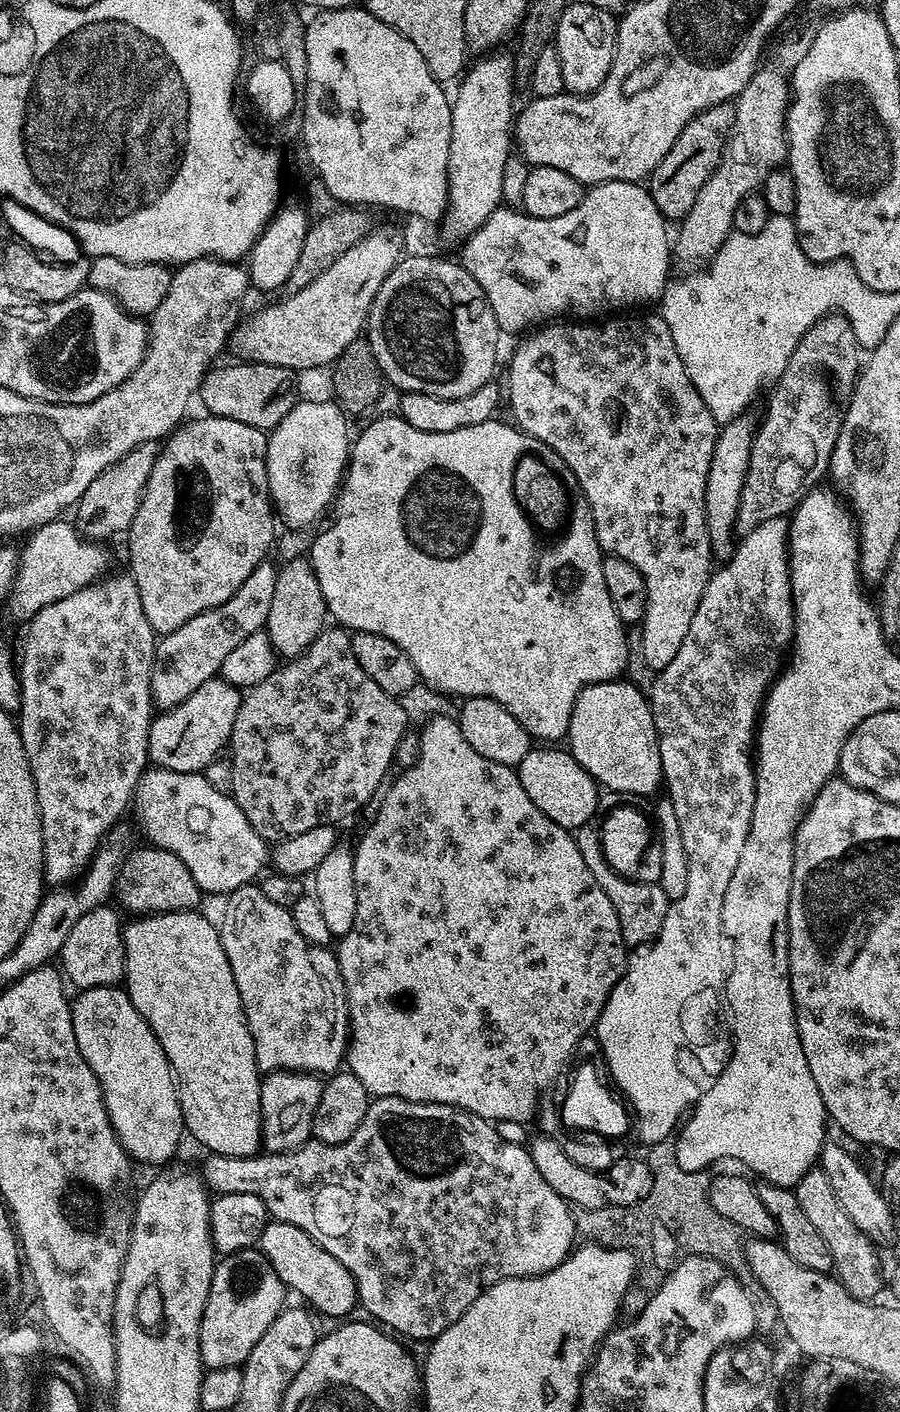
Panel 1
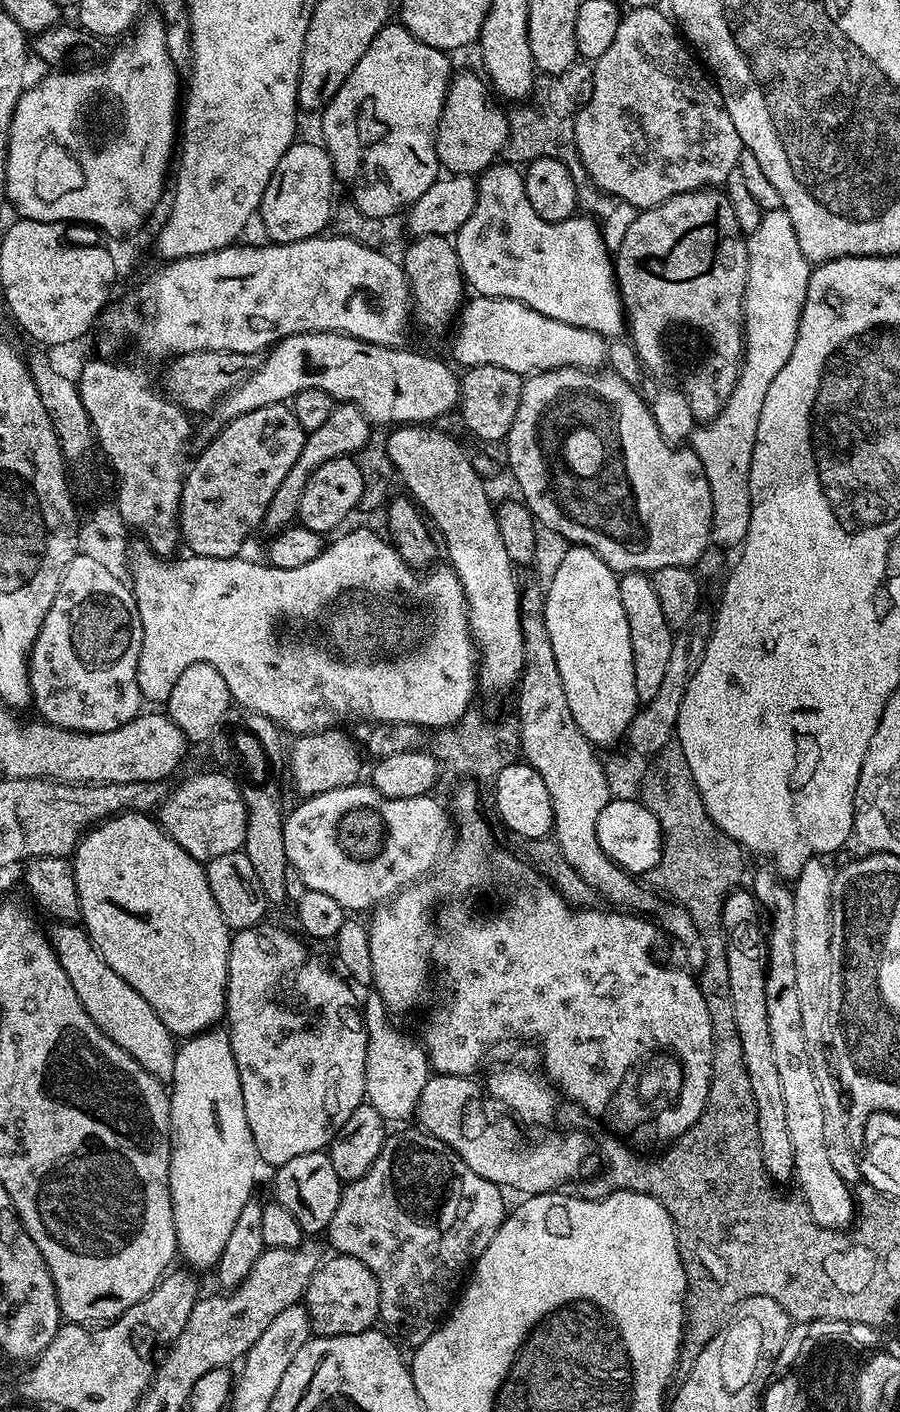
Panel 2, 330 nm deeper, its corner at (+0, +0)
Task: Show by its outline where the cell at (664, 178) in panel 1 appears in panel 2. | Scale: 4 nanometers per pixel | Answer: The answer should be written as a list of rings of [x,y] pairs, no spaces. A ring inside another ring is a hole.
[[[716,186],[696,188],[693,192],[683,192],[653,208],[635,213],[636,220],[628,224],[624,237],[620,240],[620,249],[614,252],[616,286],[620,289],[620,301],[624,303],[627,335],[632,335],[632,348],[636,356],[656,376],[673,376],[677,380],[679,391],[688,399],[690,410],[697,421],[707,422],[715,418],[722,410],[726,398],[734,390],[740,377],[740,366],[744,359],[744,295],[748,277],[748,246],[745,233],[740,231],[738,218],[734,218],[734,206],[730,206],[727,191]]]

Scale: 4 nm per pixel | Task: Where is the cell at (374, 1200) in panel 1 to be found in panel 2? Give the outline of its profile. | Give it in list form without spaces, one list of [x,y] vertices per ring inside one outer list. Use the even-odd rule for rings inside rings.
[[[410,1126],[401,1127],[399,1129],[401,1132],[396,1132],[393,1136],[392,1133],[385,1135],[382,1150],[378,1150],[378,1158],[374,1158],[374,1166],[370,1166],[370,1170],[366,1170],[366,1174],[362,1174],[362,1178],[349,1180],[341,1187],[338,1210],[334,1210],[334,1218],[330,1218],[326,1237],[328,1236],[329,1242],[332,1243],[331,1251],[333,1253],[358,1258],[358,1262],[362,1262],[362,1266],[366,1266],[366,1270],[370,1270],[370,1274],[374,1274],[380,1291],[379,1319],[382,1324],[384,1320],[383,1327],[395,1333],[401,1341],[404,1339],[406,1343],[412,1344],[411,1346],[419,1346],[422,1342],[426,1342],[426,1338],[430,1338],[430,1334],[434,1334],[434,1330],[443,1321],[457,1299],[472,1265],[486,1250],[486,1246],[490,1246],[490,1238],[494,1238],[494,1234],[498,1234],[506,1215],[506,1207],[504,1208],[503,1194],[505,1195],[505,1193],[502,1191],[501,1185],[474,1174],[474,1170],[470,1170],[470,1166],[466,1166],[466,1162],[462,1162],[462,1158],[455,1150],[447,1148],[441,1140],[434,1138],[423,1128],[408,1127]]]

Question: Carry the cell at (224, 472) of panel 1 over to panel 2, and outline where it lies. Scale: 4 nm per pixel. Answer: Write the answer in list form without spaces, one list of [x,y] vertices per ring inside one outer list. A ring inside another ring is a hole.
[[[287,403],[262,406],[227,421],[221,428],[204,453],[193,464],[191,461],[180,495],[180,539],[194,556],[241,555],[240,547],[256,527],[263,525],[270,498],[302,454],[306,435]]]

